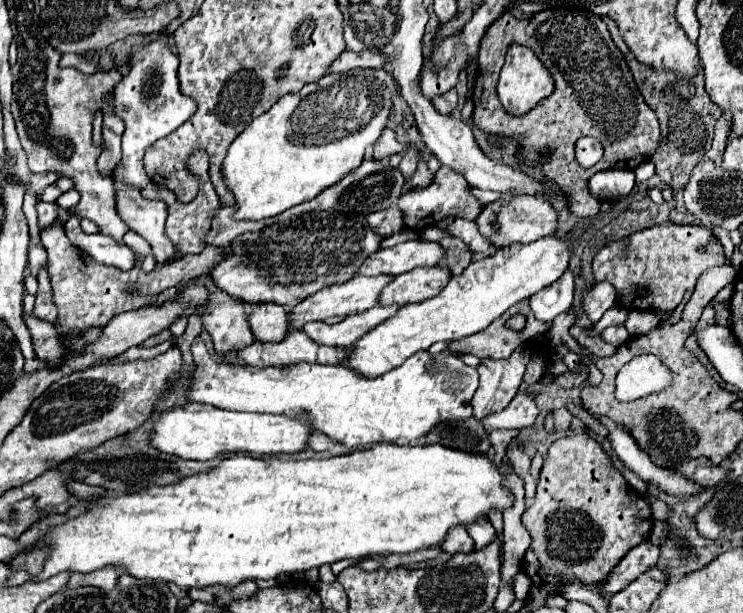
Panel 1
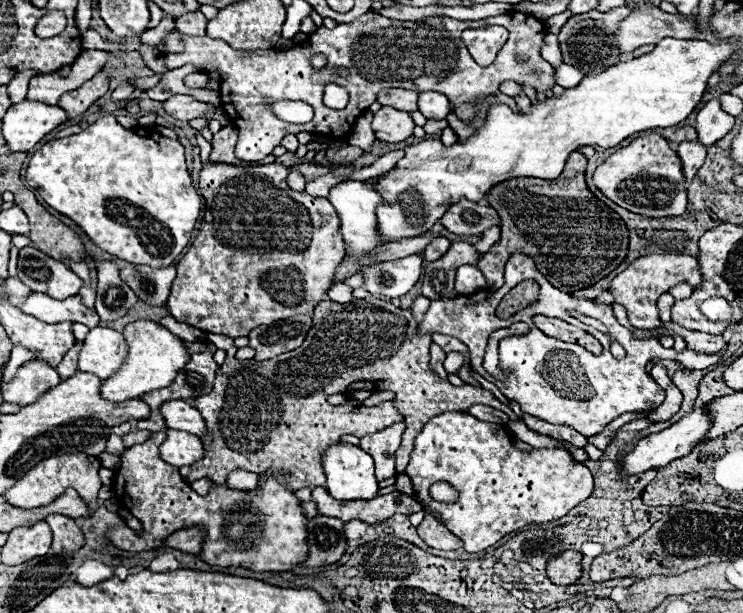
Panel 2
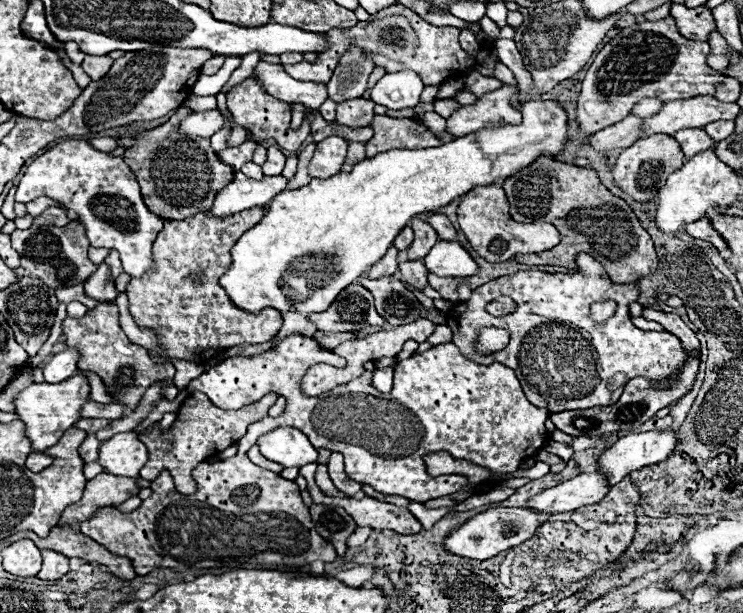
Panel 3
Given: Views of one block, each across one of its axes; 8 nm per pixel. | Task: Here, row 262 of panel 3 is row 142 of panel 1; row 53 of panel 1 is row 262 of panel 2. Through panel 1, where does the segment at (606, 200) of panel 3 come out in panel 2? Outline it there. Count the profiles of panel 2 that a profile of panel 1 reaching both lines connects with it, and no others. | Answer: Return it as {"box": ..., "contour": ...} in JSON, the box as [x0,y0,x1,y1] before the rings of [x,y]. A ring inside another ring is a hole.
{"box":[478,152,628,292],"contour":[[[572,152],[566,160],[566,168],[560,178],[552,182],[544,182],[538,178],[510,178],[490,188],[486,198],[500,216],[502,234],[500,240],[478,262],[478,268],[486,276],[488,290],[498,290],[504,284],[504,264],[508,256],[518,250],[524,250],[526,256],[536,258],[536,268],[546,276],[552,286],[564,292],[584,290],[596,284],[624,260],[628,252],[628,228],[616,212],[612,212],[604,202],[596,200],[594,194],[590,194],[584,182],[584,170],[584,154]],[[590,198],[592,204],[574,204],[588,202]],[[552,256],[558,258],[542,260]]]}

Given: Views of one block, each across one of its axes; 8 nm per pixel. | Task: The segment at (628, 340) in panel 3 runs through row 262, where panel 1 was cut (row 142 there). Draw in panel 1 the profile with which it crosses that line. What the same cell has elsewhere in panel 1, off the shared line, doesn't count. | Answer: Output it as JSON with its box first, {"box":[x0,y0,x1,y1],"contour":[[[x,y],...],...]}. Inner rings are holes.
{"box":[576,137,603,168],"contour":[[[582,137],[576,144],[576,160],[584,168],[595,165],[603,156],[603,147],[592,137]]]}

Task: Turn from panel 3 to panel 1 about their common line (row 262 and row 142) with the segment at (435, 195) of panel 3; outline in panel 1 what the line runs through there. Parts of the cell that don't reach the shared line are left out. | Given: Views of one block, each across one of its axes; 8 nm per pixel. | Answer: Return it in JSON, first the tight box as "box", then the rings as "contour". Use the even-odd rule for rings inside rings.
{"box":[220,68,396,220],"contour":[[[380,68],[380,70],[354,70],[354,72],[348,72],[348,74],[342,74],[342,76],[340,74],[326,74],[316,84],[314,82],[306,84],[300,92],[282,96],[266,114],[262,114],[256,120],[252,120],[252,124],[242,134],[236,136],[236,140],[230,144],[230,148],[226,152],[226,158],[222,160],[220,170],[222,170],[222,176],[224,176],[226,188],[234,194],[234,200],[236,200],[234,220],[264,220],[264,218],[278,216],[278,214],[282,214],[284,210],[288,210],[288,208],[292,208],[296,204],[312,200],[322,190],[326,190],[328,186],[336,184],[346,172],[350,172],[352,168],[358,168],[358,164],[366,158],[366,154],[372,150],[372,146],[376,144],[376,140],[380,138],[382,130],[388,124],[388,112],[390,112],[390,106],[392,106],[392,94],[394,92],[396,92],[396,82],[392,80],[392,76],[384,68]]]}

